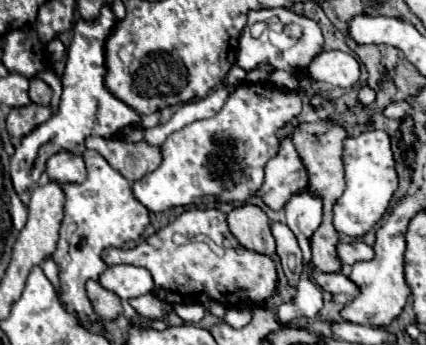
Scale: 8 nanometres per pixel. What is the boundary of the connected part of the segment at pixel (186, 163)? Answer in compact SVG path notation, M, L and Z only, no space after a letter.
M270 80L240 82L230 92L230 98L216 116L206 120L196 120L166 138L166 142L160 146L162 164L152 174L134 182L132 186L134 196L150 212L164 212L168 208L188 206L204 196L222 196L222 192L226 192L226 198L230 202L246 202L248 198L256 196L256 192L262 188L264 166L270 158L274 158L274 154L278 154L276 132L284 128L286 122L292 122L292 118L296 118L300 112L302 112L302 98L298 92L282 90L274 86Z

